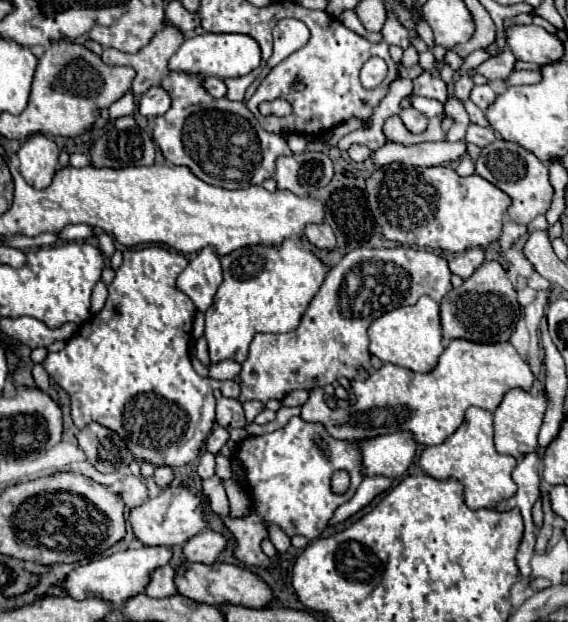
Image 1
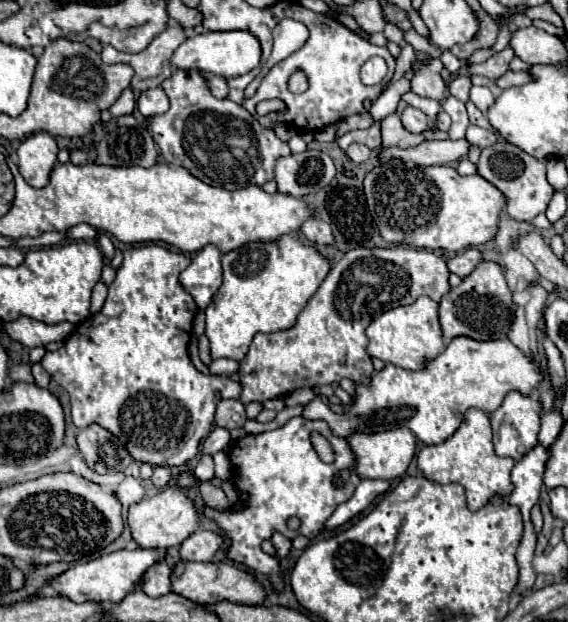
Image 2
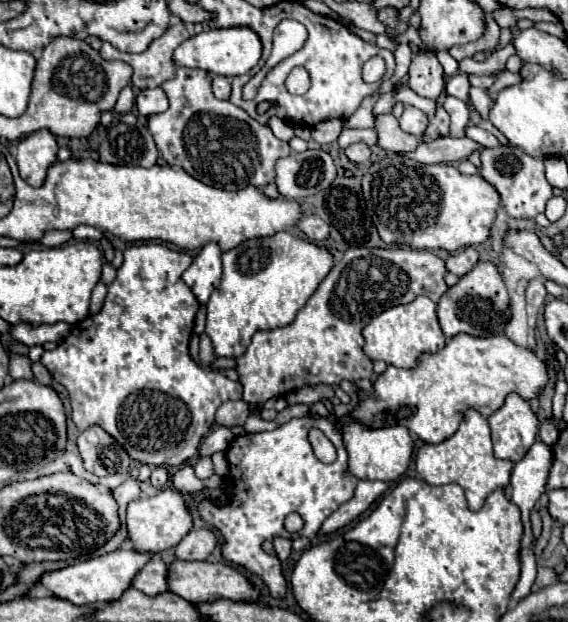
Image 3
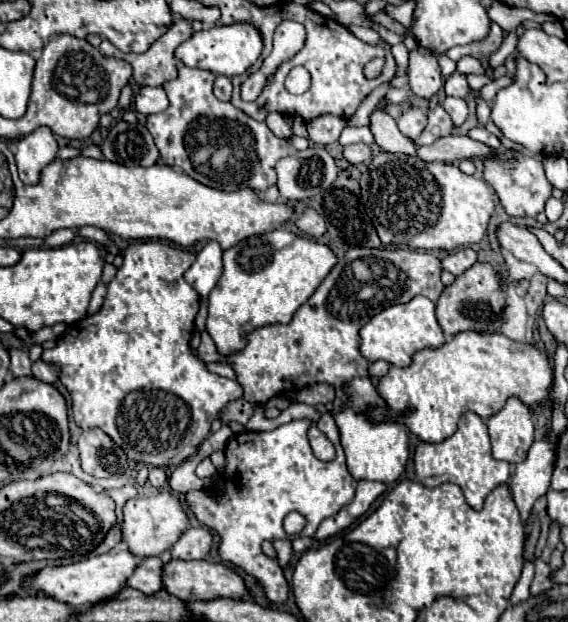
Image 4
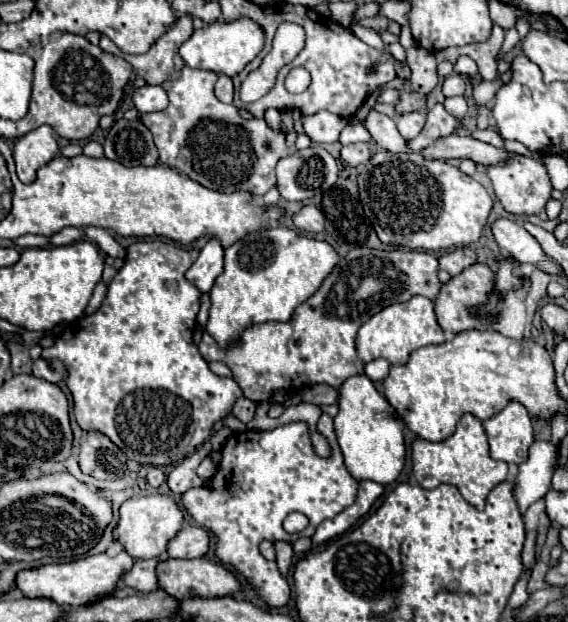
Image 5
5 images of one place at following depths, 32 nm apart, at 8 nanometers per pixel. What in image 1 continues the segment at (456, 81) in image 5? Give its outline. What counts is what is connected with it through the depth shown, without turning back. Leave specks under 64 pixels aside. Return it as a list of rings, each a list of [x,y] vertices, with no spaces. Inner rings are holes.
[[[462,74],[460,80],[454,84],[454,96],[456,96],[458,100],[468,100],[472,86],[474,86],[472,78],[470,78],[468,74]]]

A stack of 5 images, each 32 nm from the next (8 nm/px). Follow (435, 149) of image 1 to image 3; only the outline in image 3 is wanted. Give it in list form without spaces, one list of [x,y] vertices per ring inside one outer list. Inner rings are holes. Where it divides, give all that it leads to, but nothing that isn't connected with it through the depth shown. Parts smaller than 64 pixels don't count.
[[[444,136],[430,144],[420,144],[414,152],[406,156],[422,164],[450,164],[450,162],[468,158],[472,152],[482,152],[482,150],[484,148],[480,148],[480,144],[476,144],[474,140],[468,140],[466,136],[462,138]]]

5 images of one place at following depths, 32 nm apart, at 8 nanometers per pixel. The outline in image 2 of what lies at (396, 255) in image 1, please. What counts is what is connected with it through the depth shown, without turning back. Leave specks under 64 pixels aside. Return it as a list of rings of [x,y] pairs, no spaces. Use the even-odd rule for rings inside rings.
[[[354,248],[348,250],[340,262],[332,266],[324,282],[320,284],[318,292],[308,300],[306,308],[298,314],[298,320],[292,328],[264,334],[258,332],[248,348],[248,354],[244,360],[240,360],[240,384],[242,384],[242,396],[240,400],[244,404],[248,402],[266,402],[270,398],[280,398],[290,394],[298,388],[314,388],[322,384],[338,384],[342,378],[360,382],[364,378],[370,378],[374,374],[372,358],[366,352],[368,338],[364,334],[366,326],[372,322],[372,318],[380,316],[382,312],[394,308],[412,304],[418,296],[430,296],[434,302],[440,302],[440,298],[450,290],[448,284],[448,268],[446,260],[428,252],[428,250],[416,250],[416,248]]]

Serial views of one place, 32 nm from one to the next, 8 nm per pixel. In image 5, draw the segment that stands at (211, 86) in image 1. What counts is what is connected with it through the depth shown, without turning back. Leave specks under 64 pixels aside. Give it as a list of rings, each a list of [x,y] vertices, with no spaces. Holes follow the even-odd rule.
[[[220,76],[216,86],[214,86],[214,92],[218,96],[220,102],[224,104],[232,104],[232,96],[234,96],[234,86],[232,86],[232,78],[230,76]]]

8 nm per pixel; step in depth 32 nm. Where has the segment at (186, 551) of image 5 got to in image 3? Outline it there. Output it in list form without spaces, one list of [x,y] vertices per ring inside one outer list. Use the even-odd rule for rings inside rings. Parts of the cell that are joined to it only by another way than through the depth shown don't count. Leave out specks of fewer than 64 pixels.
[[[192,528],[174,548],[178,560],[206,560],[216,546],[216,536],[204,528]]]

